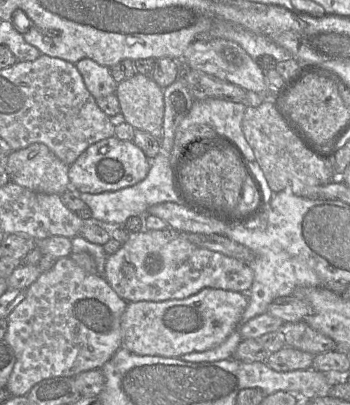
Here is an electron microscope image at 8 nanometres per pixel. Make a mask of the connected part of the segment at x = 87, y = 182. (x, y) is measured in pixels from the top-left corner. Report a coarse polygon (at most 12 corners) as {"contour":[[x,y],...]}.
{"contour":[[112,136],[69,166],[81,193],[116,191],[144,180],[151,160]]}

